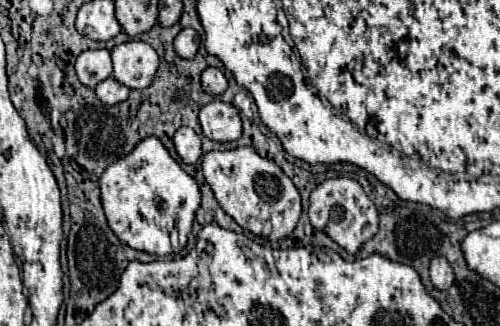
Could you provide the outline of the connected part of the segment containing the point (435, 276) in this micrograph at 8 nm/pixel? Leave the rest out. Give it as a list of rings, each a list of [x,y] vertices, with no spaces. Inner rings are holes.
[[[436,256],[430,262],[430,280],[438,290],[448,290],[454,282],[454,272],[444,256]]]

